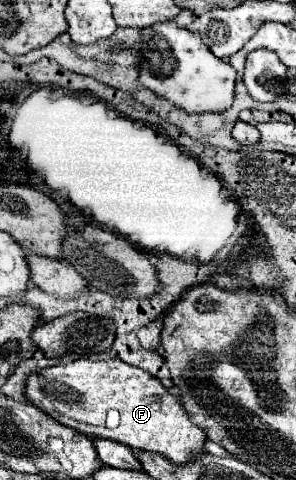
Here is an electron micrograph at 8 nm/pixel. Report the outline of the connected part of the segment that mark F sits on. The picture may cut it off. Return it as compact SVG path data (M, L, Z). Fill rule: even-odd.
M76 360L76 362L44 368L40 372L30 374L28 384L26 384L26 396L34 406L42 408L42 412L50 414L54 420L58 420L64 426L76 428L78 432L92 436L92 438L94 436L108 438L114 442L122 442L134 450L162 454L174 464L190 464L196 456L206 452L204 450L206 434L202 428L198 428L192 422L190 414L180 404L180 400L172 396L158 378L122 360L102 360L102 362Z

